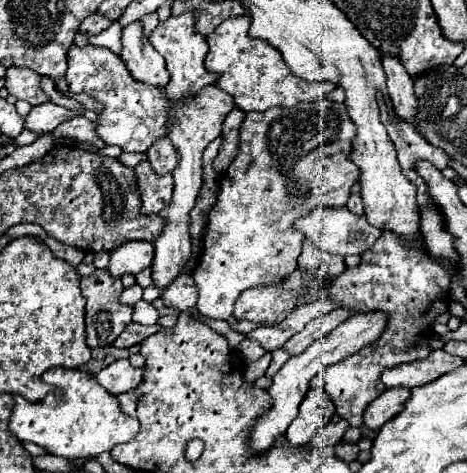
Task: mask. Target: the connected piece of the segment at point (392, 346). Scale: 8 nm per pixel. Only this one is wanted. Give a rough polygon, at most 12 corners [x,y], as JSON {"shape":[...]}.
{"shape":[[391,232],[335,278],[377,342],[325,370],[337,414],[363,426],[383,370],[429,356],[451,280]]}

